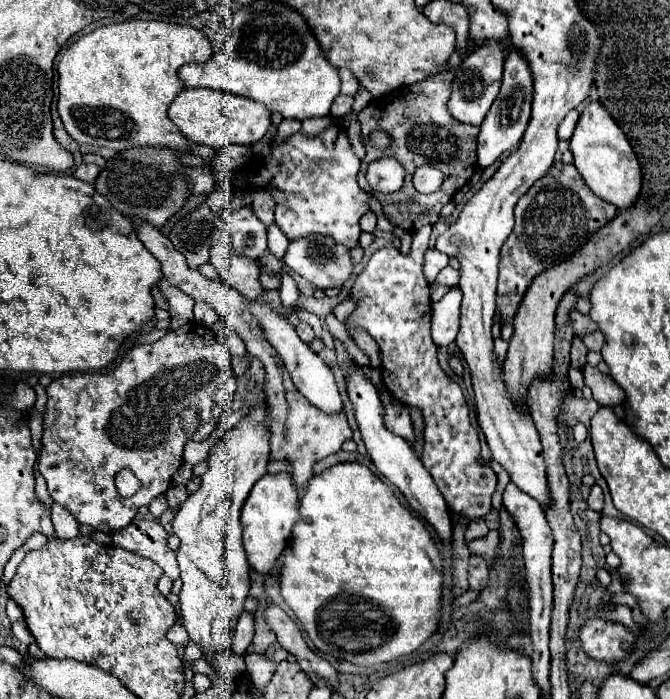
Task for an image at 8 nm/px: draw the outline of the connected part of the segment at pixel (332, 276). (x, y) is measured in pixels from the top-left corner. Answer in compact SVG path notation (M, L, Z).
M323 235L289 241L285 265L321 289L339 287L353 273L349 251Z

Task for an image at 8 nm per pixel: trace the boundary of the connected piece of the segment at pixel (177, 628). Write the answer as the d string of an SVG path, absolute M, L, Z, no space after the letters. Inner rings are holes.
M175 623L171 629L169 629L169 639L173 639L173 643L175 645L187 645L187 641L189 641L189 635L187 635L187 631L185 631L185 627L181 625L181 623Z

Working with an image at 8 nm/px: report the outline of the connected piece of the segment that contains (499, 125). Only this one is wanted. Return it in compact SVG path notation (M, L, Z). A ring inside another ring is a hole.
M511 51L505 59L505 69L503 69L503 85L493 101L485 121L481 123L481 131L477 137L477 165L481 169L489 167L491 163L497 161L497 157L515 145L519 145L525 127L531 117L531 99L533 99L533 77L527 61L519 51Z

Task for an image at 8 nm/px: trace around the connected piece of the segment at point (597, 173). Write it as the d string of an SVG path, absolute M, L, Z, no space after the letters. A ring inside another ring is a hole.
M601 103L587 105L587 109L579 115L579 123L571 137L571 151L575 155L575 167L597 197L617 209L633 207L641 193L641 165L633 153L633 147L627 143L627 137Z

